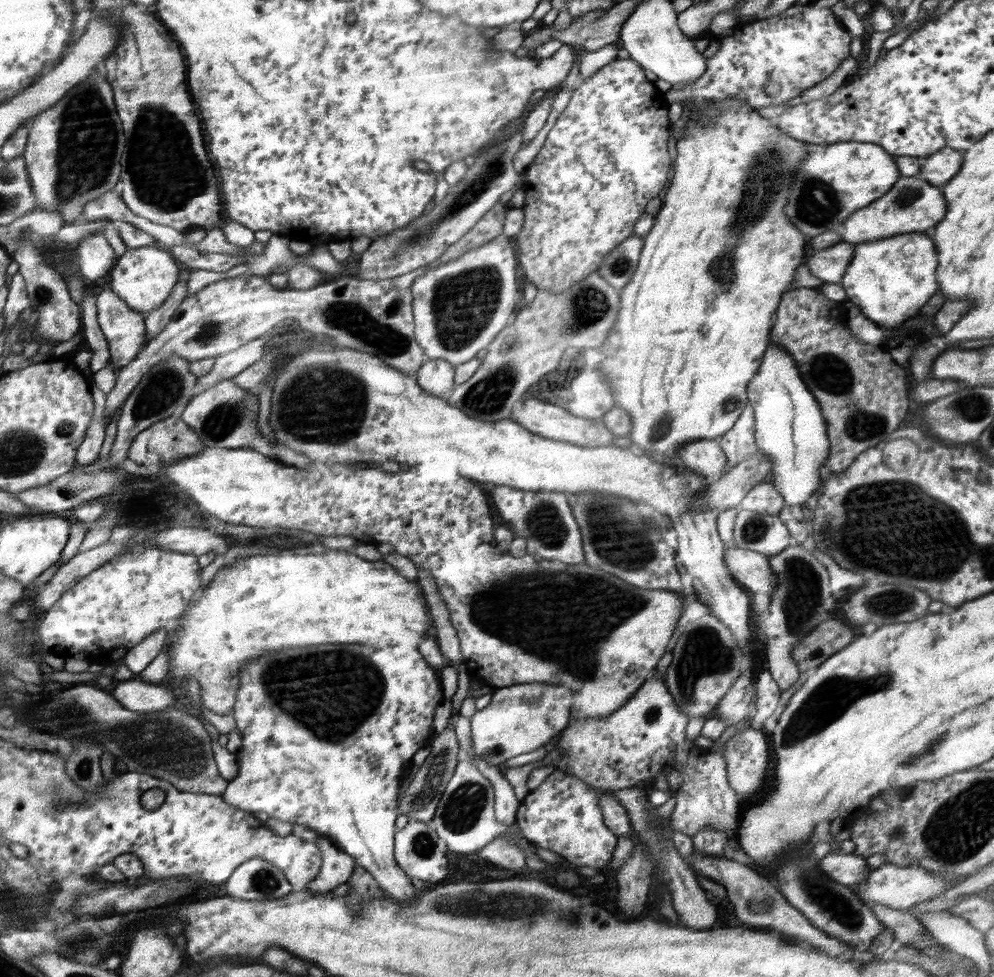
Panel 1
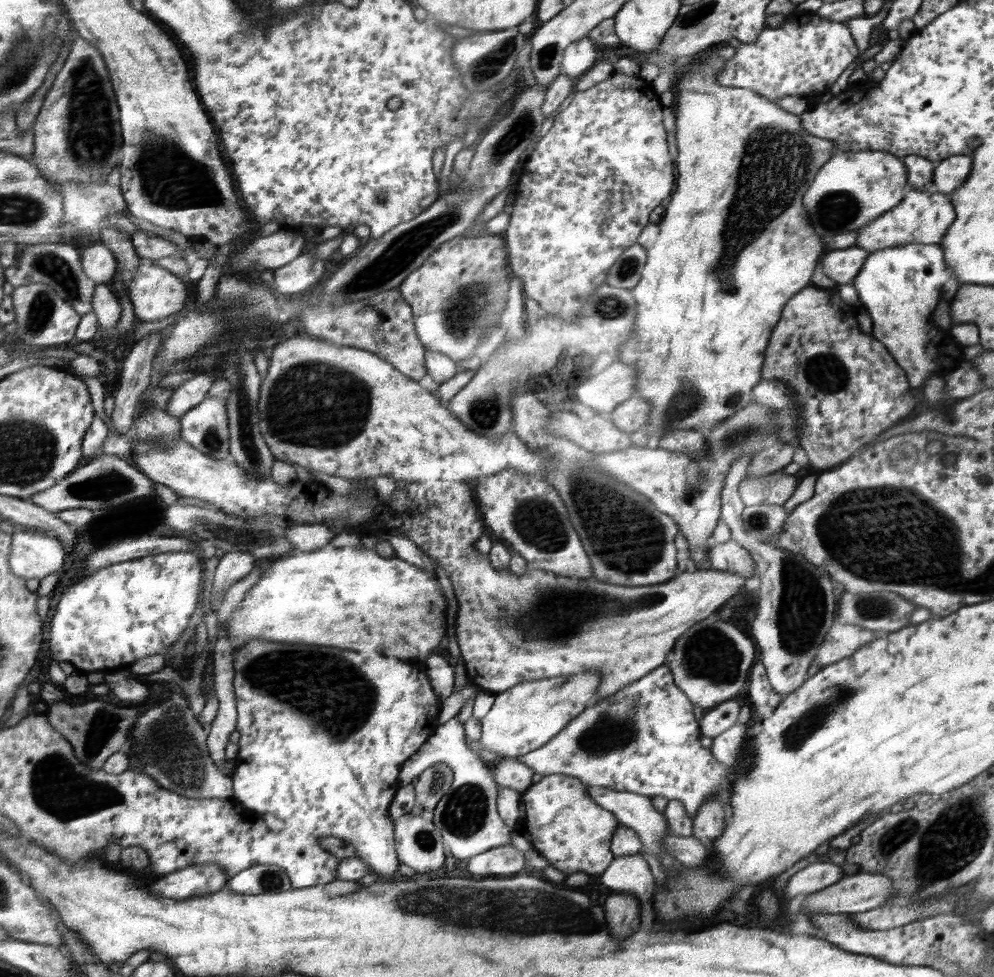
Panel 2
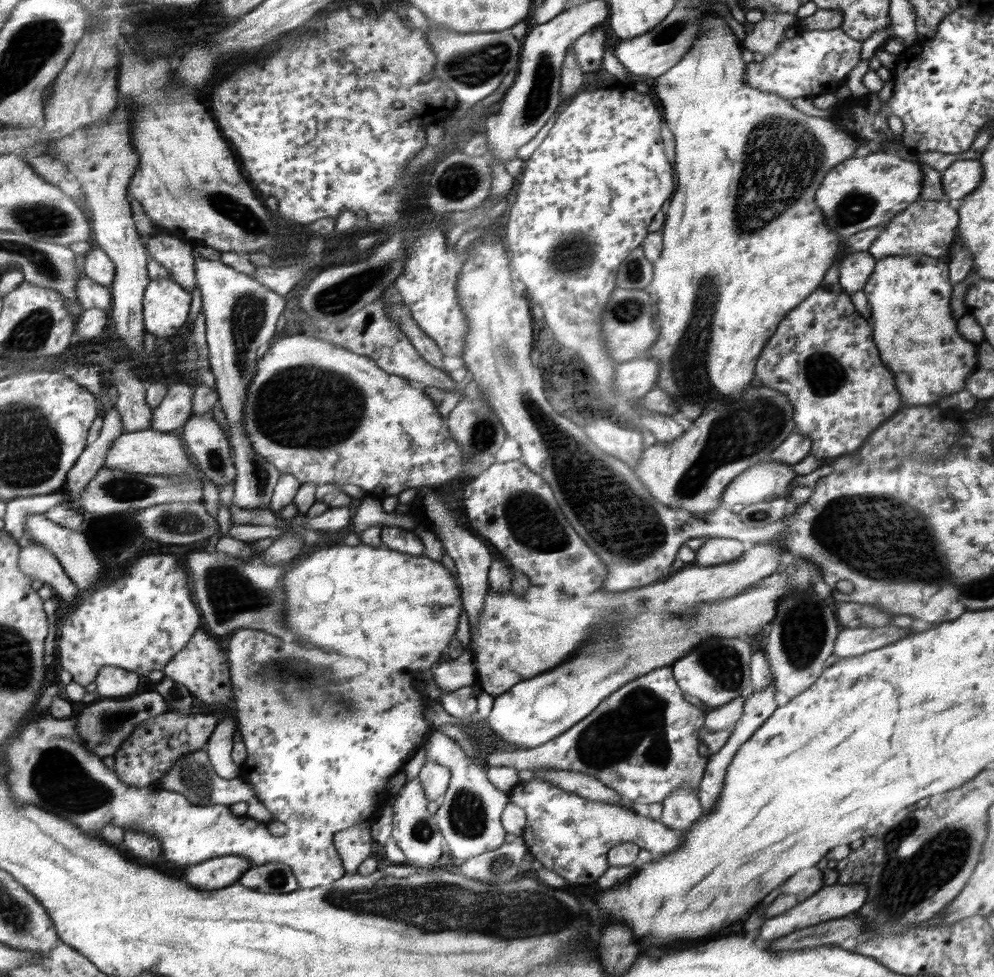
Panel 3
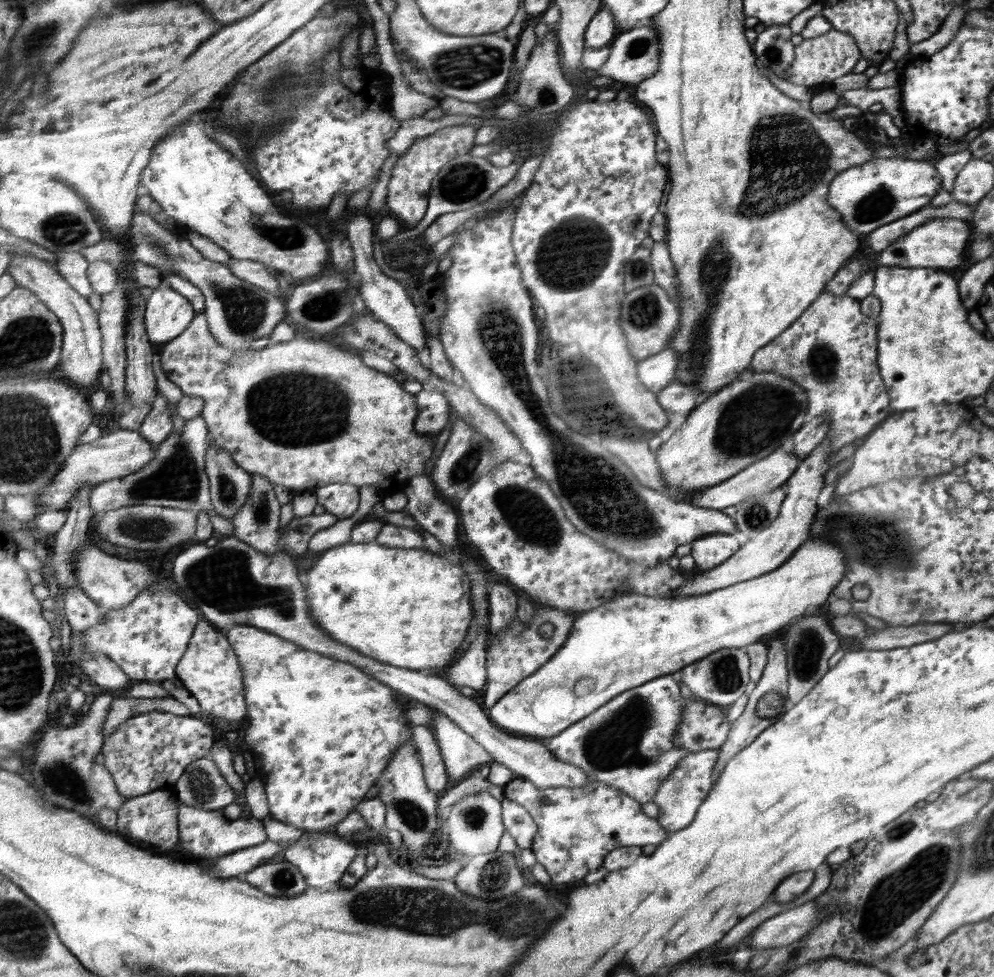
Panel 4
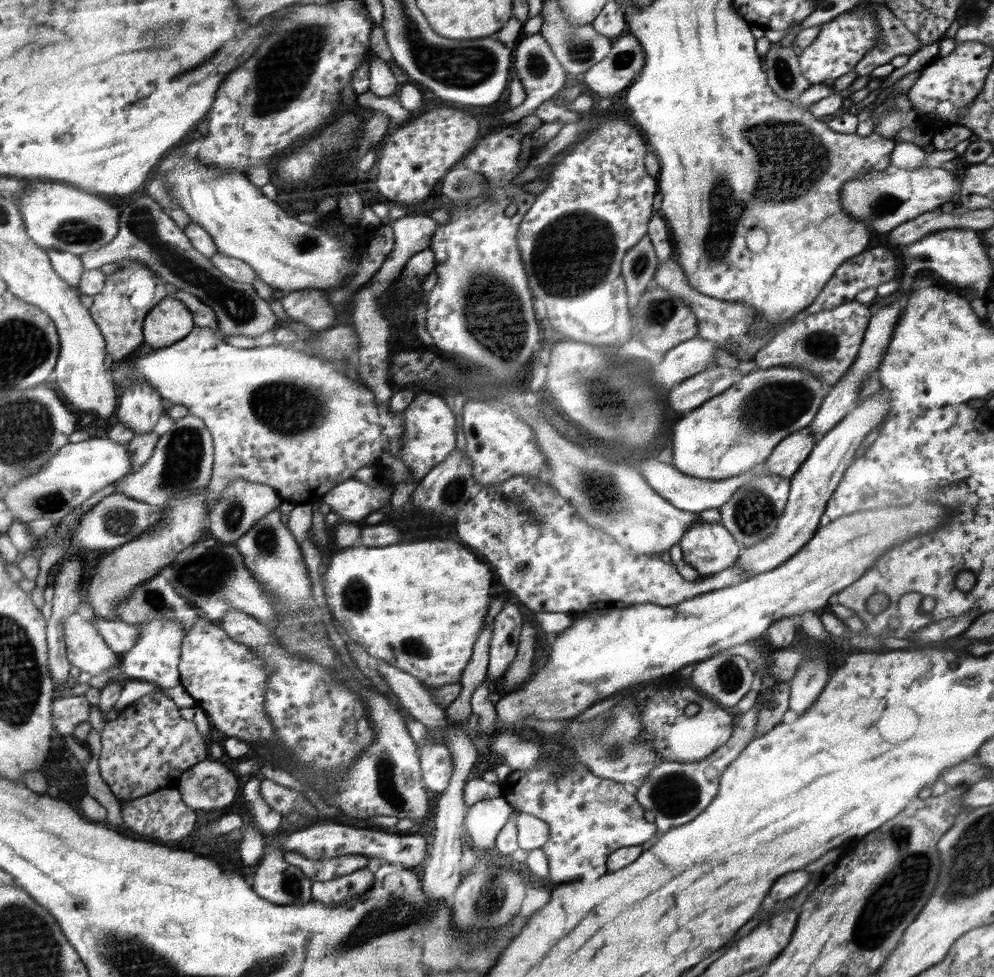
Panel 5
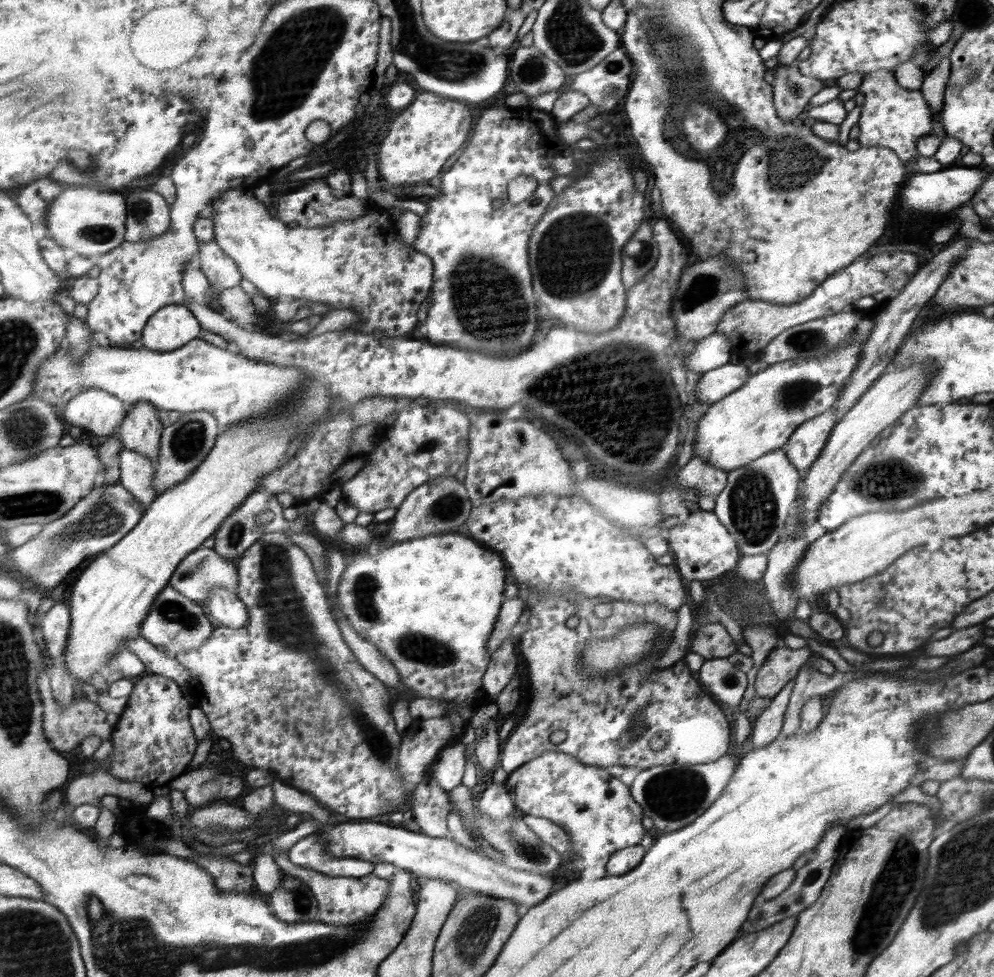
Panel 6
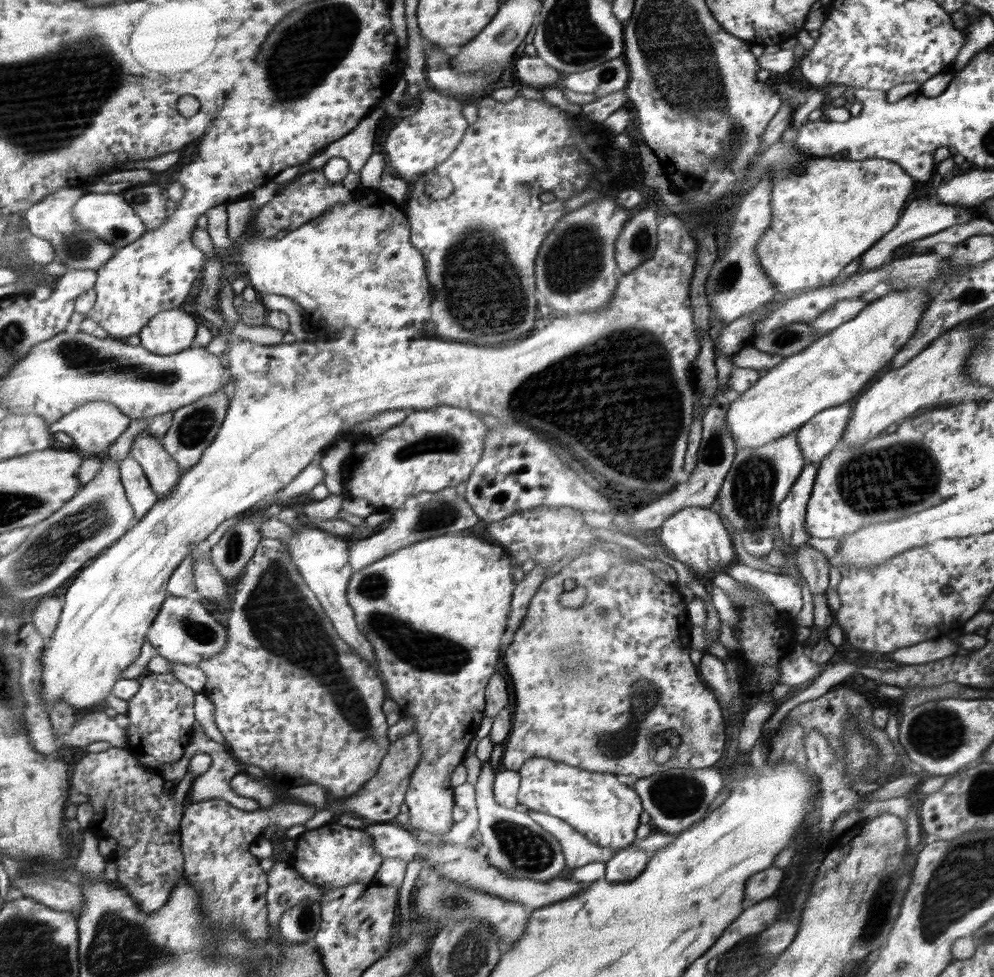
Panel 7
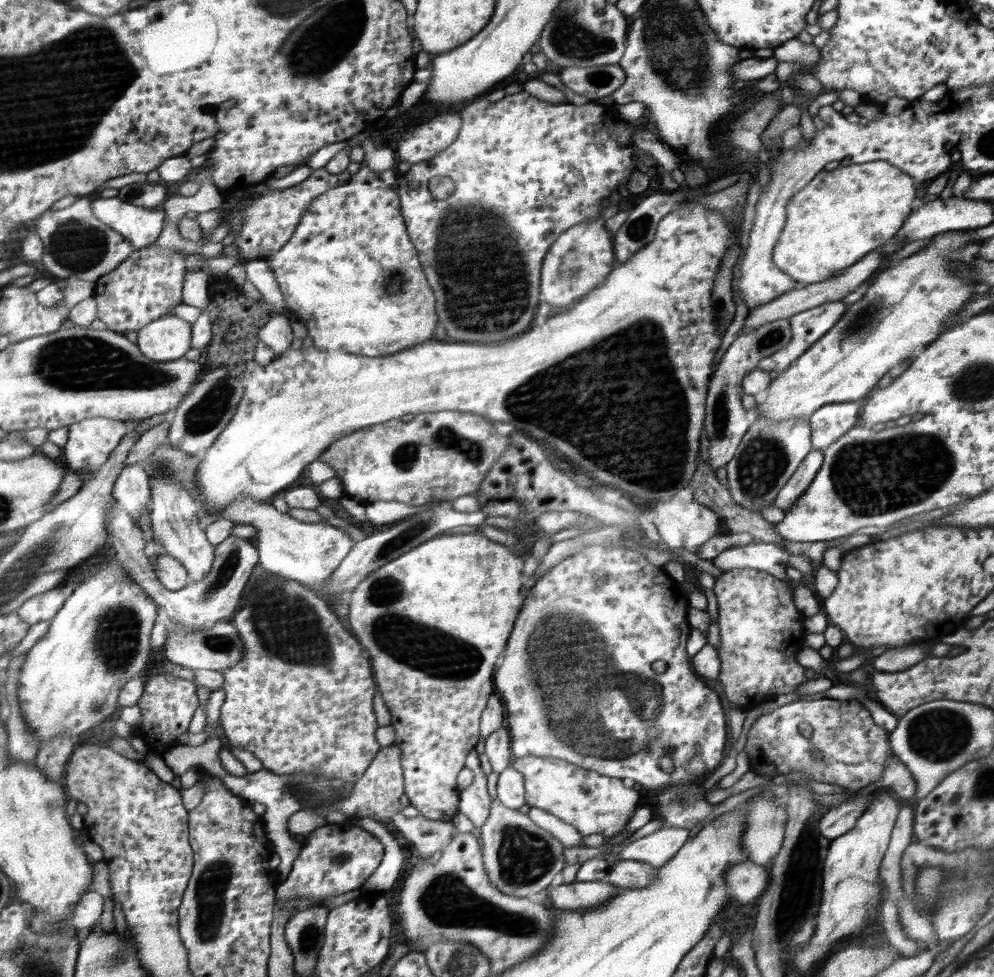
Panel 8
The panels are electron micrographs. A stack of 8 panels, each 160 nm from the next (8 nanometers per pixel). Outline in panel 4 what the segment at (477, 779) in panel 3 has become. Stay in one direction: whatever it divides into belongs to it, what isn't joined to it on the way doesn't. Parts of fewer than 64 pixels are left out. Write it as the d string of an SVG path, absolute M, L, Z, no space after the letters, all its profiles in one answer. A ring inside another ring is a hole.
M486 791L469 794L453 804L444 822L452 853L462 853L468 856L488 854L499 848L502 835L506 833L503 825L503 808L500 800L496 800Z

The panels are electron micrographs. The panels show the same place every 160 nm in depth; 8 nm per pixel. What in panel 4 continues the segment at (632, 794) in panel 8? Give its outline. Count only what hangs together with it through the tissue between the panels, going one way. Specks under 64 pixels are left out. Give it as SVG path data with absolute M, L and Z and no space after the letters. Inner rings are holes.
M523 777L513 778L503 786L504 796L516 804L526 808L530 816L538 825L538 832L534 837L531 849L538 863L545 866L551 874L554 884L573 884L584 880L584 876L596 868L603 866L604 857L612 850L623 846L646 846L646 844L659 845L669 833L660 826L654 818L648 818L642 812L640 801L634 800L630 795L624 794L616 787L591 779L587 785L579 787L556 787L554 789L540 790L534 786L531 779ZM540 798L546 800L546 804L540 802Z

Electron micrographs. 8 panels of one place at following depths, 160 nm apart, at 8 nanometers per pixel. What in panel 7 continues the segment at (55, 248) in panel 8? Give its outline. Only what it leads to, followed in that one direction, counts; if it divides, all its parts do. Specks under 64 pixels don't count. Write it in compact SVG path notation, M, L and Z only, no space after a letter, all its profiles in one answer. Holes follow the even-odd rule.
M82 188L62 189L50 197L46 197L36 206L32 206L32 209L24 214L30 231L34 235L52 242L57 252L55 261L65 264L70 271L99 270L106 266L120 249L111 242L101 239L100 235L94 231L86 230L78 224L78 220L74 216L74 206L86 194L87 192L84 192Z

